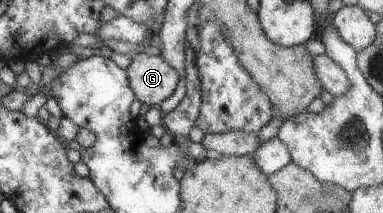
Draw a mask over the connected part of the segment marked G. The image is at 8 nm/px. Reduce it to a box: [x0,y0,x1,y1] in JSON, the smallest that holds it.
[125,53,178,108]

